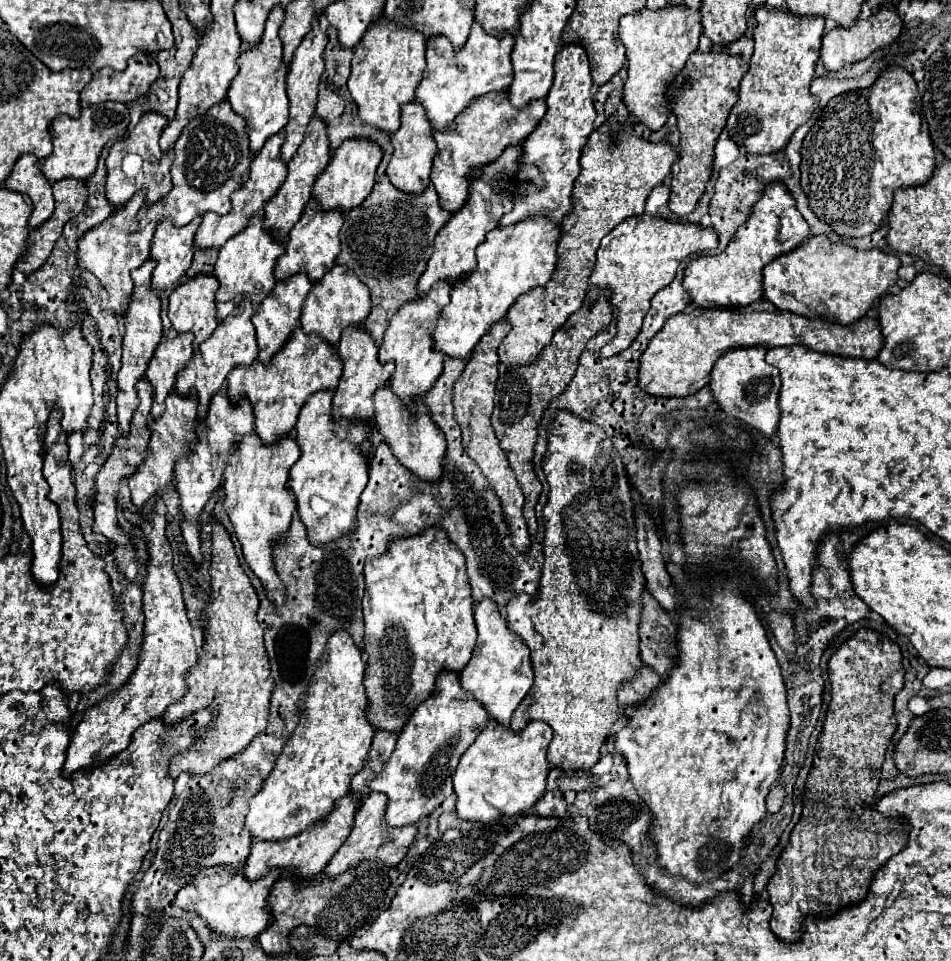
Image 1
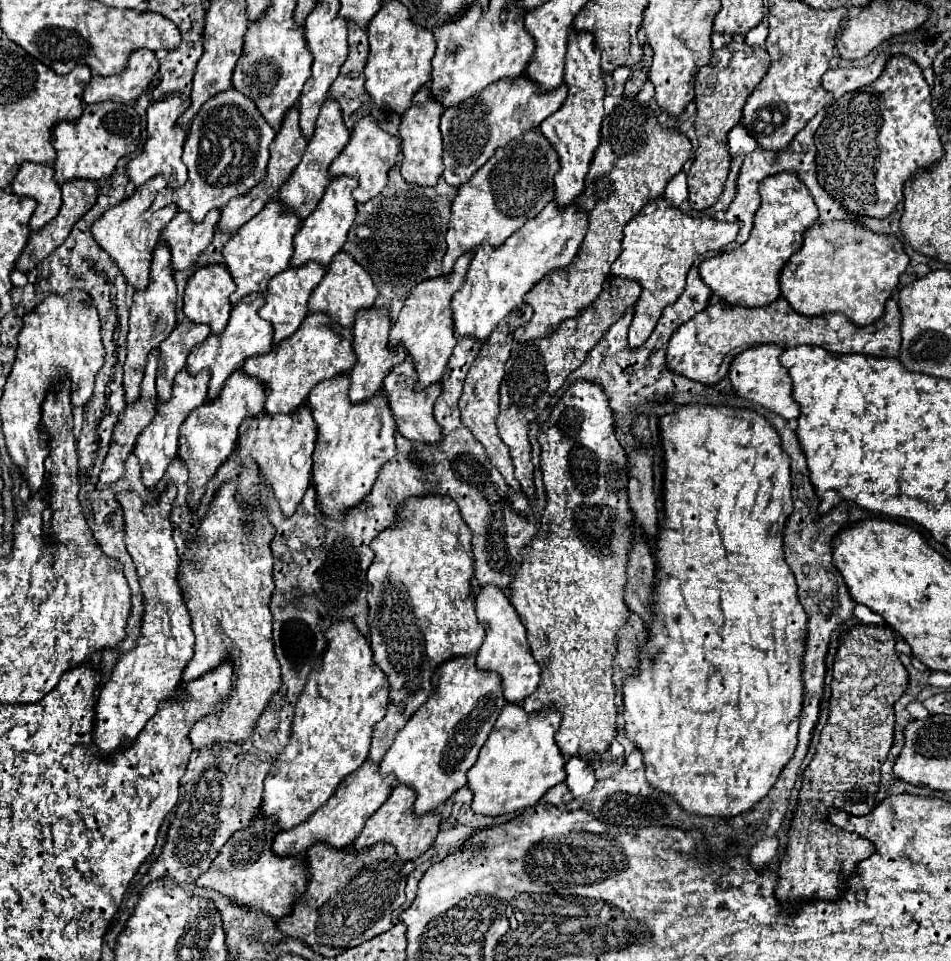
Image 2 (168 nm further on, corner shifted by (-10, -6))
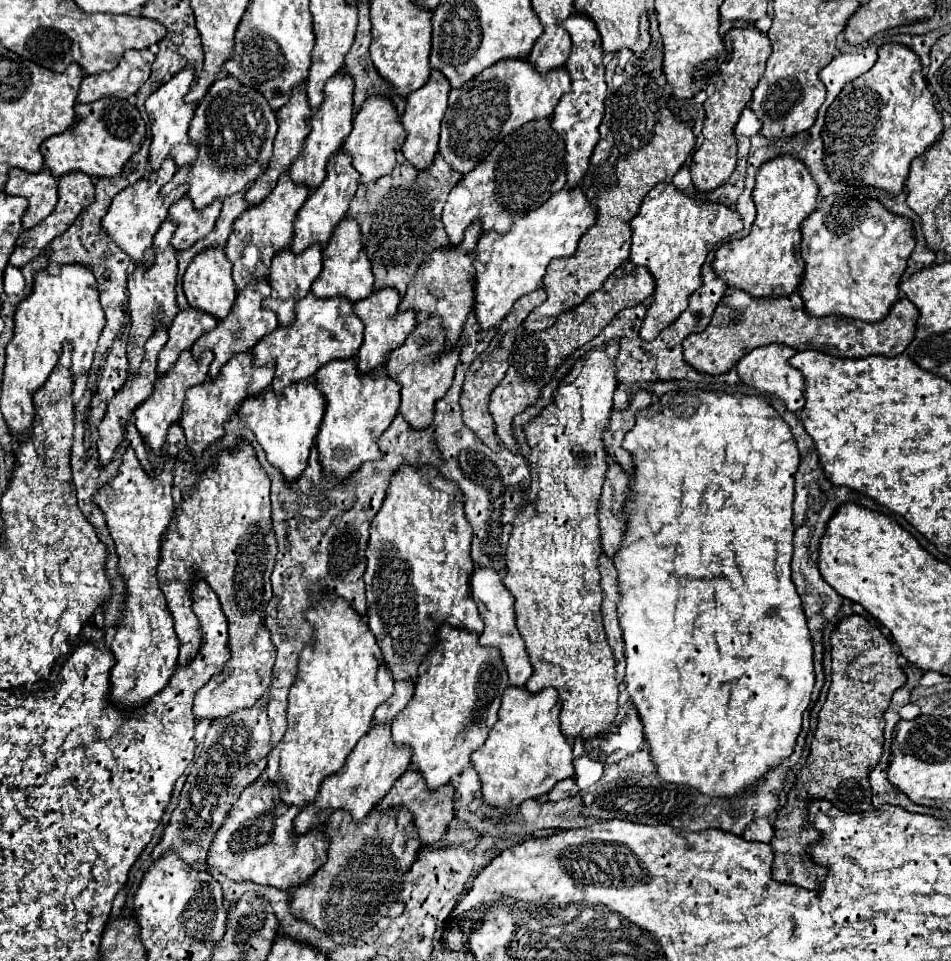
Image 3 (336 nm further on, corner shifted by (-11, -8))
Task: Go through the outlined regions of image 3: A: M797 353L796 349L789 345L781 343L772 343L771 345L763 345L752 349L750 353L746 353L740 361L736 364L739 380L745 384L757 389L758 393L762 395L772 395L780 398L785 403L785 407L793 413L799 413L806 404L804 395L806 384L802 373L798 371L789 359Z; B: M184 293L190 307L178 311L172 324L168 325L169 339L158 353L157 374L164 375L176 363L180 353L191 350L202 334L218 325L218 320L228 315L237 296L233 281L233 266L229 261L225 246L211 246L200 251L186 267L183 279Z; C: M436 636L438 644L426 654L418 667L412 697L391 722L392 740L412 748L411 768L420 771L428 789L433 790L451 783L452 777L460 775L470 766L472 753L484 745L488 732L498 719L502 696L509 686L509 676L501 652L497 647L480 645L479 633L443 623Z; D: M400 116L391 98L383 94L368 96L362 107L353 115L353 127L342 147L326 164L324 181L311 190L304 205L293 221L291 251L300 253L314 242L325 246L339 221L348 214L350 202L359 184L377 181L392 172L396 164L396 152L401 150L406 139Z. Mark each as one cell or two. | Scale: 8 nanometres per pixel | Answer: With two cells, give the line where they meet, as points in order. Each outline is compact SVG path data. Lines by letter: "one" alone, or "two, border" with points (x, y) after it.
A: one
B: two, border (190, 307), (209, 312), (219, 319)
C: one
D: two, border (340, 148), (351, 158), (351, 166), (358, 173), (359, 183)

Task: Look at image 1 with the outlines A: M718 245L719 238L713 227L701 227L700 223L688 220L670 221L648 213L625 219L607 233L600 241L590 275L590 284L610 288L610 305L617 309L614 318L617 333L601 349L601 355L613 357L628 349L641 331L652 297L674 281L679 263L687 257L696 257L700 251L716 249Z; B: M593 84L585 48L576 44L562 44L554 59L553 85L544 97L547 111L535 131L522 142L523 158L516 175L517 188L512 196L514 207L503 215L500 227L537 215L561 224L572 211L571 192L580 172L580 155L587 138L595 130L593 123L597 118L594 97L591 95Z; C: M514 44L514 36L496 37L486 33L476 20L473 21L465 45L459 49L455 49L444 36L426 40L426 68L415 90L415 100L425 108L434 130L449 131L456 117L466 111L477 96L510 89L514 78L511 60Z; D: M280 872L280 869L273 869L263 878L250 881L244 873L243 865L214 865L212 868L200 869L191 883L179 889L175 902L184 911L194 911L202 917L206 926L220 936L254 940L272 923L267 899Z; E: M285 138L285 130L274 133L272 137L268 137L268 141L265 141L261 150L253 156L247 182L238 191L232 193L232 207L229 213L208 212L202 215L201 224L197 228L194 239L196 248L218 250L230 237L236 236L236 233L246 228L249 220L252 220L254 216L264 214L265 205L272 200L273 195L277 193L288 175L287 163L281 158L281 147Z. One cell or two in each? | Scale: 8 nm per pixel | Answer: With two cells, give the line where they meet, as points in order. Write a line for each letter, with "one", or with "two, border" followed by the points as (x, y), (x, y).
A: one
B: one
C: one
D: one
E: one

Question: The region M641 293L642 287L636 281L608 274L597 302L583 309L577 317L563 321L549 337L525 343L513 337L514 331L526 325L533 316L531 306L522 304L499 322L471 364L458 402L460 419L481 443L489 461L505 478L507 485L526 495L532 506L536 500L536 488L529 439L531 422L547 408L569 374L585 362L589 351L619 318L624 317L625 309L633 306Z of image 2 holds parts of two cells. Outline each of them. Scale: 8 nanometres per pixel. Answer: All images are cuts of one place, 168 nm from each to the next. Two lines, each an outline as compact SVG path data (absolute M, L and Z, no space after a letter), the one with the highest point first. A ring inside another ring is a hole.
M608 274L597 302L583 309L577 317L569 318L558 329L541 339L520 343L514 340L509 360L505 365L505 376L500 386L500 412L496 425L499 436L509 448L514 474L532 506L536 500L534 485L534 466L532 462L532 443L529 439L531 422L535 421L549 401L563 387L572 371L576 371L585 362L587 354L605 333L624 317L625 309L634 305L642 293L642 287L636 281L616 278Z
M522 304L522 306L516 307L514 311L511 311L511 314L508 314L506 318L502 319L502 322L499 322L494 334L486 339L477 358L471 364L463 384L461 398L458 402L460 419L463 425L468 427L475 439L481 443L489 461L497 468L498 473L505 478L507 485L510 485L512 490L518 493L522 493L521 485L515 477L509 448L501 440L496 422L500 412L500 386L505 376L505 365L509 360L514 342L513 333L517 328L526 325L532 316L531 306Z

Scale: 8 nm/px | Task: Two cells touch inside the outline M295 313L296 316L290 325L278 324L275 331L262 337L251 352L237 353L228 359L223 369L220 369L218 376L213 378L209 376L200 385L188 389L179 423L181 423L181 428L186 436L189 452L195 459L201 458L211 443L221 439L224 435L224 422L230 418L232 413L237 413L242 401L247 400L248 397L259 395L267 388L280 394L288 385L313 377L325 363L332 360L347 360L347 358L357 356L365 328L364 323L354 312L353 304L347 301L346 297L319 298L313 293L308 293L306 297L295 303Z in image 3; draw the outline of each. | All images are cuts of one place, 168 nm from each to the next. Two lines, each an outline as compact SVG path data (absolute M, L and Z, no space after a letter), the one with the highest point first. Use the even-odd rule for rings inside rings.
M308 293L306 297L295 303L296 316L290 325L278 324L275 331L262 337L259 343L254 345L251 353L256 366L273 366L273 381L271 389L280 394L285 387L295 384L299 380L308 379L316 374L325 363L332 360L347 360L356 357L357 350L363 341L364 323L354 312L353 304L346 297L319 298Z
M241 352L226 361L218 376L209 376L200 385L188 389L179 423L191 455L201 458L207 447L224 435L224 422L237 413L242 401L271 388L272 381L273 366L256 366L251 352Z

